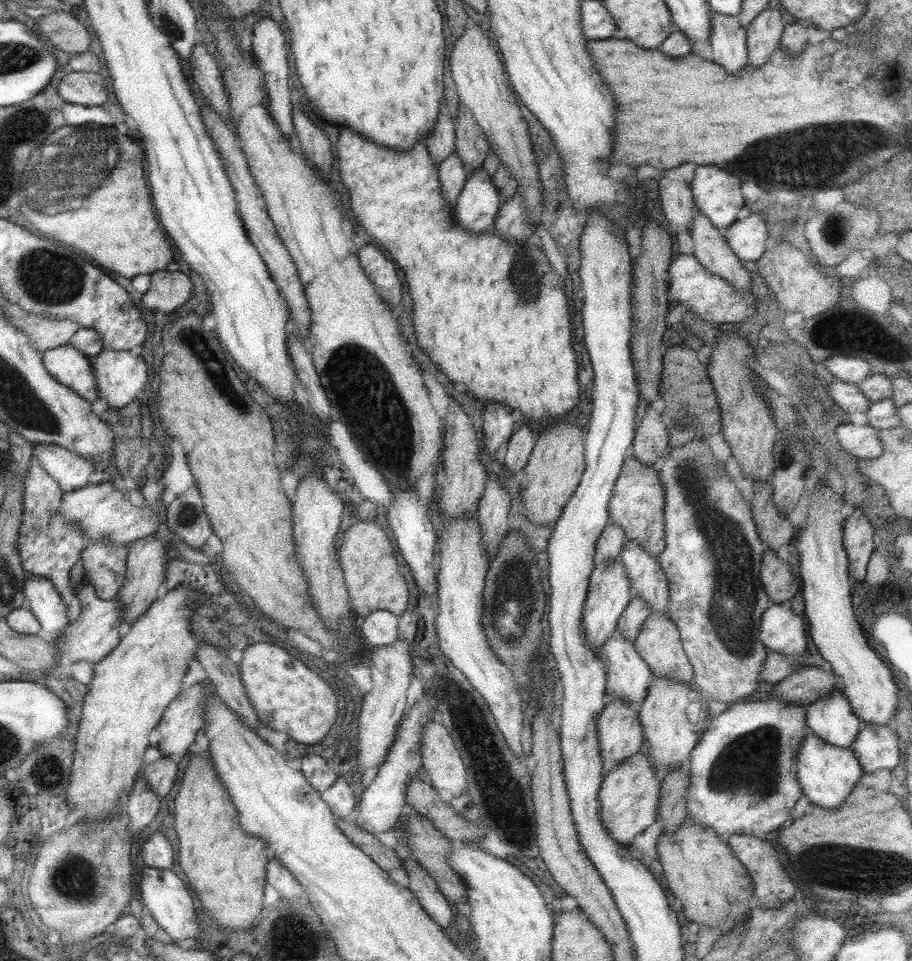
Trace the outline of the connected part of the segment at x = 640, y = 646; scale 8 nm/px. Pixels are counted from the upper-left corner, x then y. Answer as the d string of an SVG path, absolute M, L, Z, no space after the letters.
M665 613L647 615L632 643L635 651L639 653L639 657L651 669L653 678L666 678L670 681L679 681L680 684L691 685L693 674L691 665L683 652L677 627L673 625L673 621Z

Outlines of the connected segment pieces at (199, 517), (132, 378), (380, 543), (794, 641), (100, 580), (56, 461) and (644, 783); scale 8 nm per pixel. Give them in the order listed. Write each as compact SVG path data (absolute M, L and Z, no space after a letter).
M191 484L165 508L165 524L175 536L193 548L201 548L212 530L205 516L196 484Z
M127 350L100 351L91 358L91 369L97 398L104 400L109 409L129 404L147 382L147 364L141 355L133 356Z
M361 520L349 526L343 536L341 546L336 550L336 557L355 620L360 621L374 610L401 614L407 606L409 590L395 559L395 548L390 542L390 536L375 521Z
M789 603L770 604L759 622L757 639L767 652L773 651L785 657L804 656L807 646L805 624L799 614L791 611Z
M105 539L87 542L81 549L79 558L89 585L101 600L113 599L122 585L126 554L124 544L115 544Z
M33 443L32 455L63 492L84 488L95 470L91 461L51 443Z
M643 752L619 761L601 780L597 799L599 815L606 832L619 845L626 847L636 834L641 833L656 820L660 780L655 777L655 767Z

